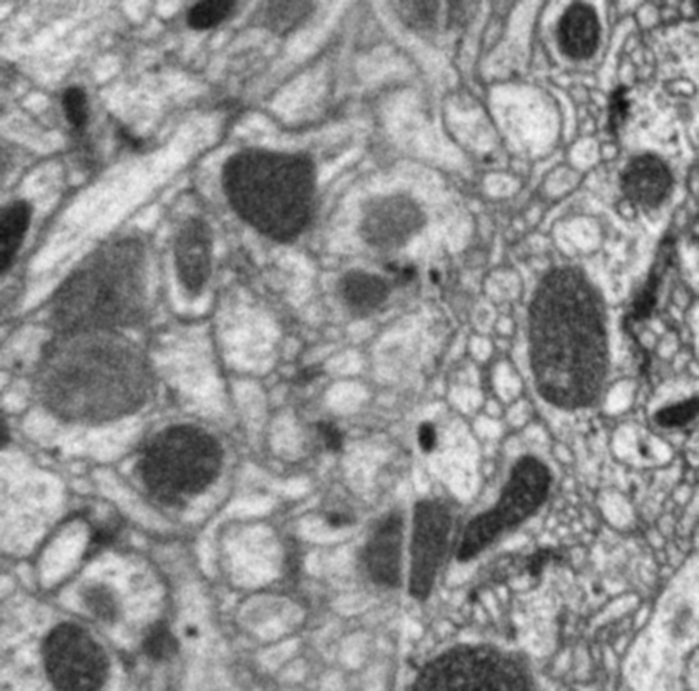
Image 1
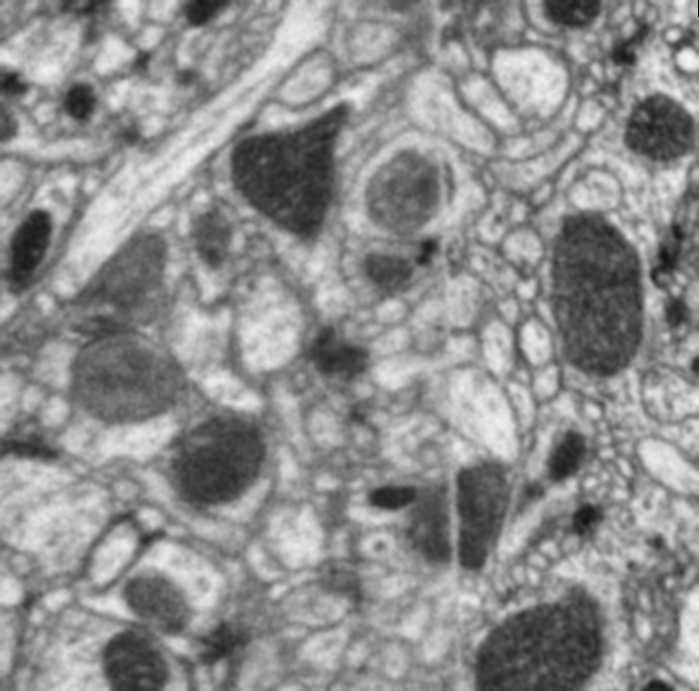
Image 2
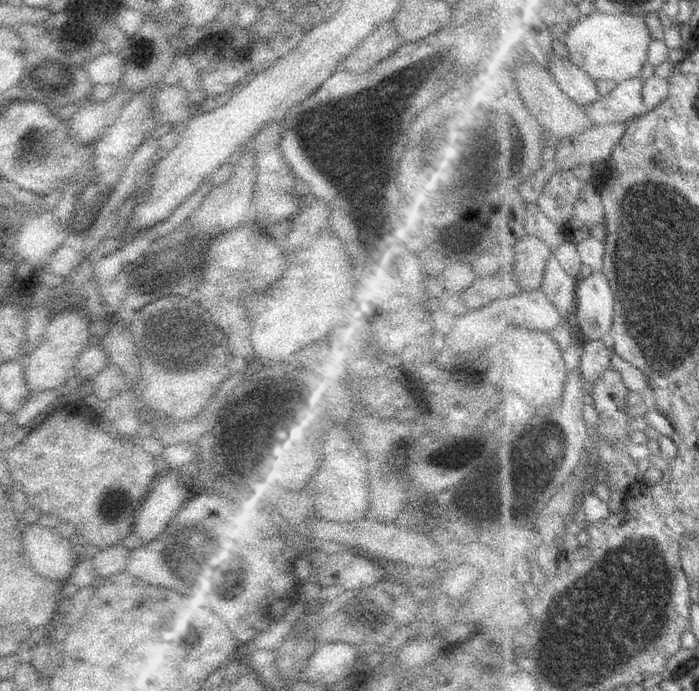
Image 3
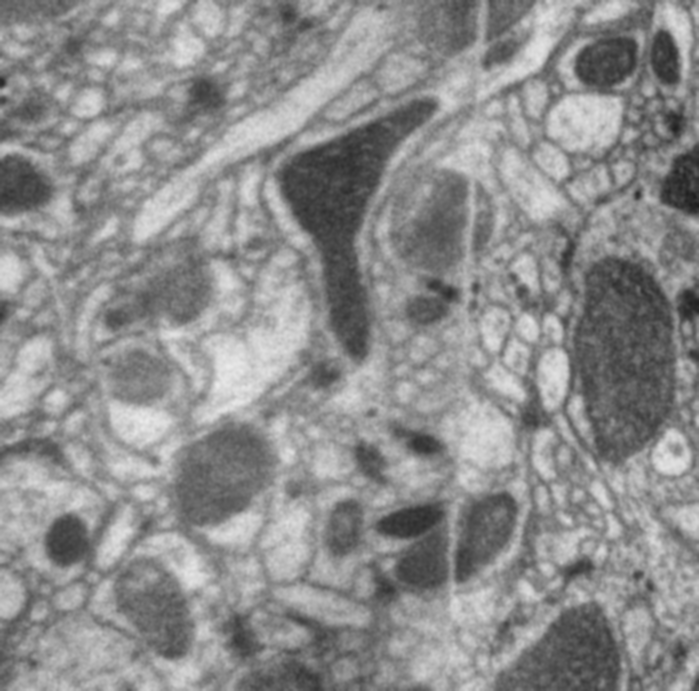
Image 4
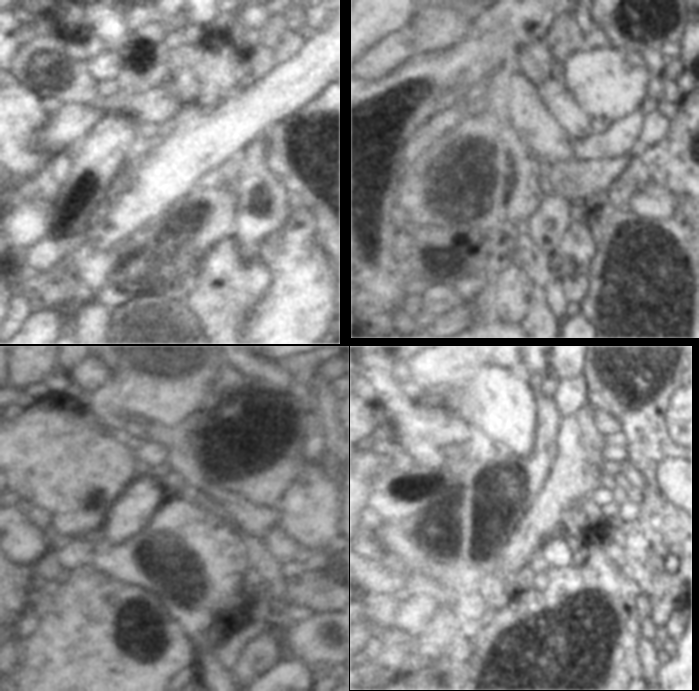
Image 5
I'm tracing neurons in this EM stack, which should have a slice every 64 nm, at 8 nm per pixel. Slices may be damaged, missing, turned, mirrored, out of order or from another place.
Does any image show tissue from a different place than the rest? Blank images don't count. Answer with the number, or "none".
none

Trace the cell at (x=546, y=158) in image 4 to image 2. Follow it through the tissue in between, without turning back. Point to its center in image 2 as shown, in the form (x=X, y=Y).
(x=479, y=91)

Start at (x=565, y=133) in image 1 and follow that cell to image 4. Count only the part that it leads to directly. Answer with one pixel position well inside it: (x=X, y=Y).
(x=591, y=188)

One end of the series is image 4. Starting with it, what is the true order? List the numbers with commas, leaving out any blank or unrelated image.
4, 3, 5, 2, 1

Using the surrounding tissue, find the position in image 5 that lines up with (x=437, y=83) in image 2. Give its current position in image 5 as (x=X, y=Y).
(x=507, y=77)

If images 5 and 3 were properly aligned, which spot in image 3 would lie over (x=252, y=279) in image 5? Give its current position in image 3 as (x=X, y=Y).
(x=268, y=274)

